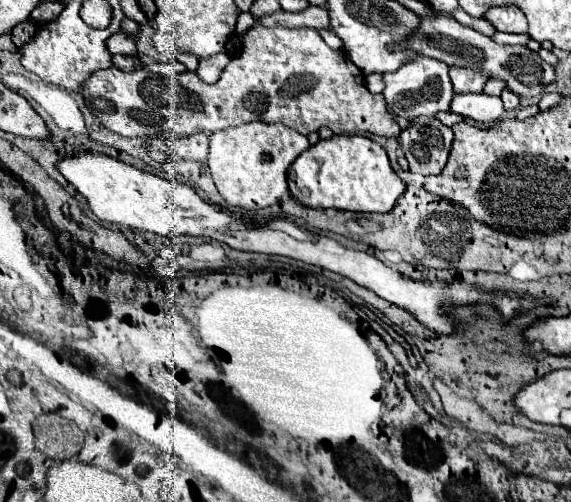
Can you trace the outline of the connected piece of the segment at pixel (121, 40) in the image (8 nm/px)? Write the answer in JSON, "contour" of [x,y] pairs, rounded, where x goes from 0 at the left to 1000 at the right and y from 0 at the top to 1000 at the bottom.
{"contour":[[[205,62],[201,70],[194,70],[194,74],[184,82],[184,90],[187,90],[187,102],[191,102],[194,110],[205,110],[205,106],[212,106],[212,110],[240,110],[236,78],[226,74],[226,70],[215,66],[215,62]]]}

